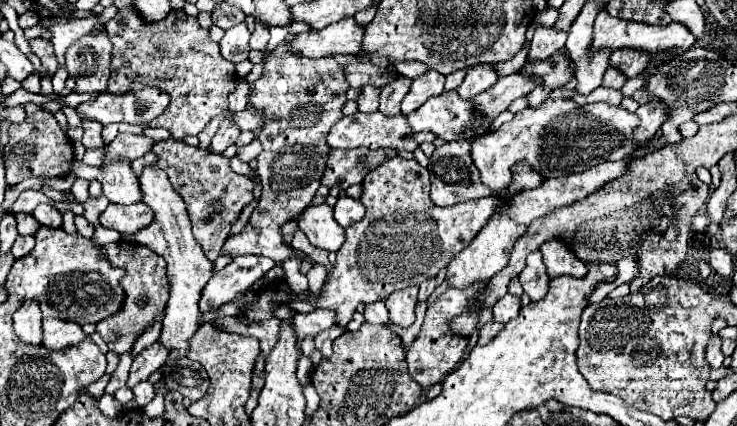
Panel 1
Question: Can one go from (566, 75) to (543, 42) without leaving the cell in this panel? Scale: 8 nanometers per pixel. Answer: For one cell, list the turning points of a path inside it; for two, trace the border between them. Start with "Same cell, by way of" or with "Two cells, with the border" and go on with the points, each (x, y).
Two cells, with the border (525, 64), (532, 64), (534, 61), (548, 59), (548, 57), (551, 57), (554, 53), (557, 53), (558, 51), (562, 50)

